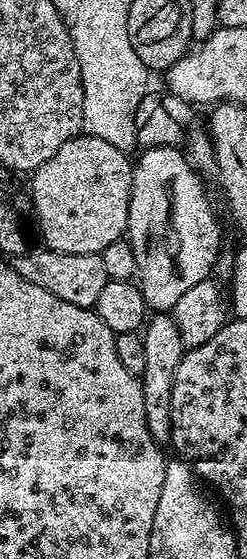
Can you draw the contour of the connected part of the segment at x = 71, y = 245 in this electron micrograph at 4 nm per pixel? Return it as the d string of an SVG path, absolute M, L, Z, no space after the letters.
M78 136L67 140L47 164L32 171L33 210L37 213L37 226L41 229L44 249L72 254L101 254L107 244L125 238L129 229L129 205L133 187L134 163L124 150L104 140Z

